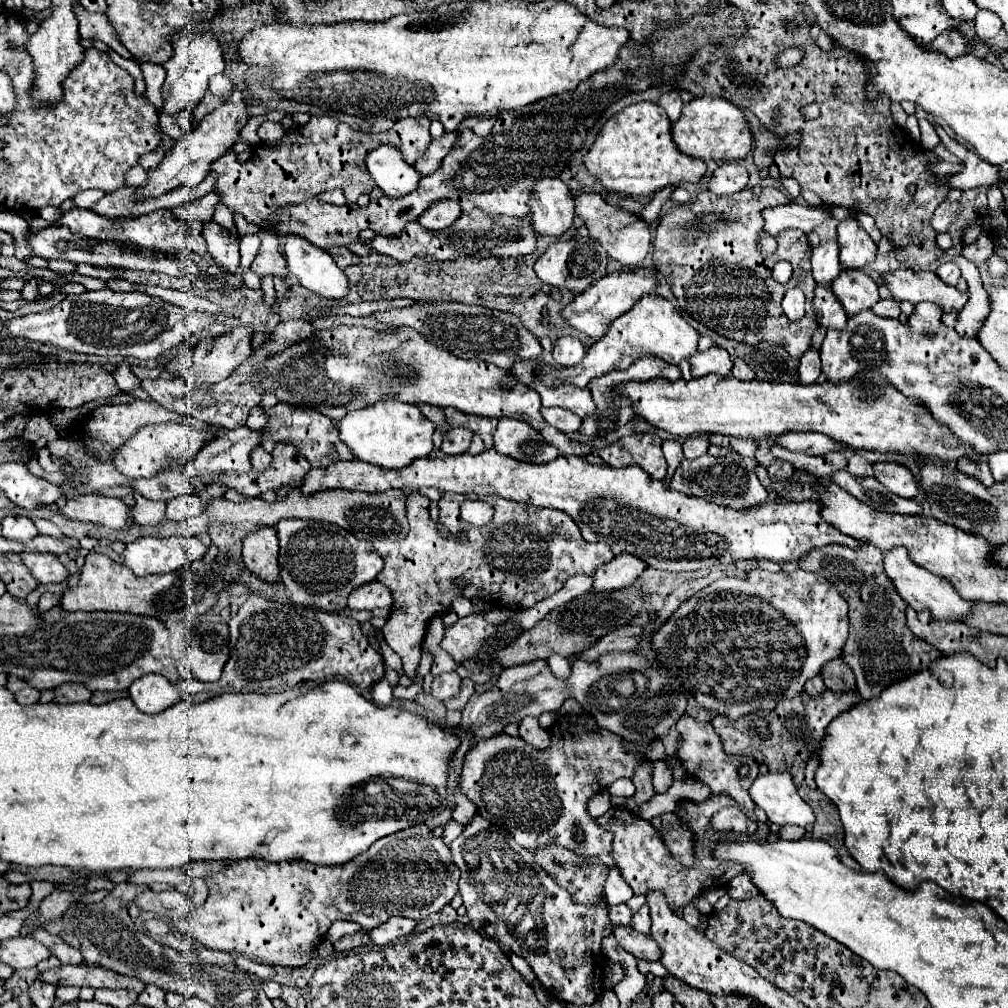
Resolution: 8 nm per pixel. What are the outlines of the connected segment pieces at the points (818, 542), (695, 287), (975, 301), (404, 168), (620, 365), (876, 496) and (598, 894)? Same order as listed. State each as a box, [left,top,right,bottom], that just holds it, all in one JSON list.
[[302,448,862,572],[654,188,818,356],[952,254,988,338],[364,144,418,198],[534,294,698,388],[832,470,922,516],[532,846,610,906]]

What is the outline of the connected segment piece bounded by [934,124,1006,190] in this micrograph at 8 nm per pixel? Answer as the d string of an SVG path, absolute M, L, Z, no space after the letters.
M939 124L934 125L934 128L941 142L964 164L958 174L950 174L950 176L944 178L944 184L950 190L958 190L958 188L960 190L970 190L970 188L978 188L978 186L996 186L1000 182L1006 182L1000 176L1000 170L1002 170L1000 166L994 166L986 160L980 160L978 154L974 154L966 146L957 143Z

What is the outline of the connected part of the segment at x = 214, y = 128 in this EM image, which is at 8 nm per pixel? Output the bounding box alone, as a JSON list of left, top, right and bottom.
[138,88,252,198]

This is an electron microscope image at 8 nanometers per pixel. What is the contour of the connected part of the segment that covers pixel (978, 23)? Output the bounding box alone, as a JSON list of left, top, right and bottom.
[974,10,1002,42]

